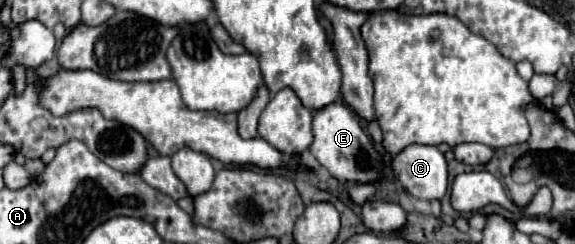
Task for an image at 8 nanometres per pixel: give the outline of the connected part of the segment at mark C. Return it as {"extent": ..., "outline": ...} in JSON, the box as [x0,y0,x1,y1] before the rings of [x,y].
{"extent":[393,144,447,200],"outline":[[[411,144],[393,158],[393,172],[405,190],[423,200],[441,200],[447,192],[447,162],[435,146]]]}

